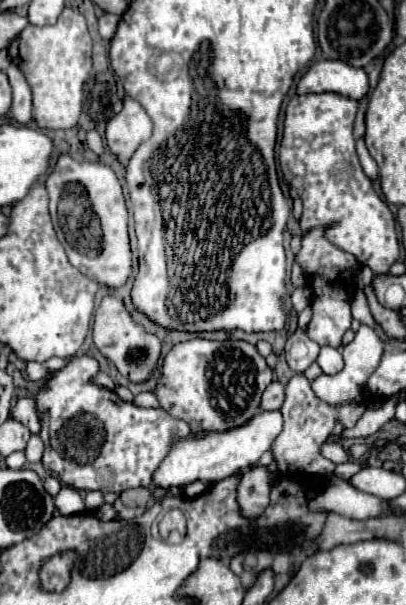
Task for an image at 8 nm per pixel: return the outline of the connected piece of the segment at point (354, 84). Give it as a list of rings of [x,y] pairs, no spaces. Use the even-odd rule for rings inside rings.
[[[319,60],[309,66],[297,86],[297,94],[309,92],[335,92],[359,102],[369,94],[369,76],[363,68],[343,64],[341,60]]]

